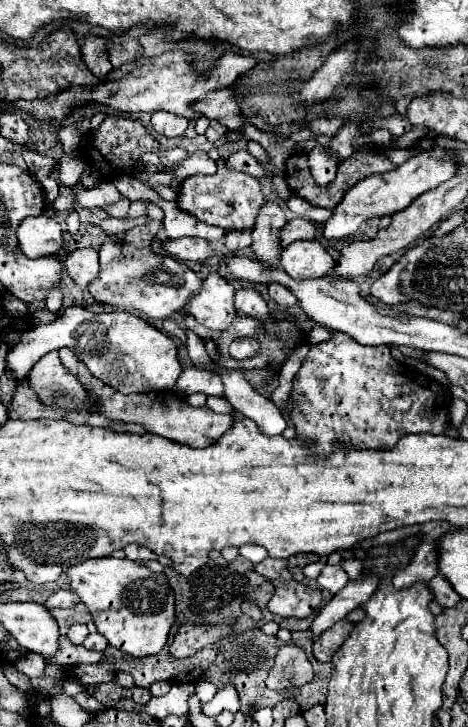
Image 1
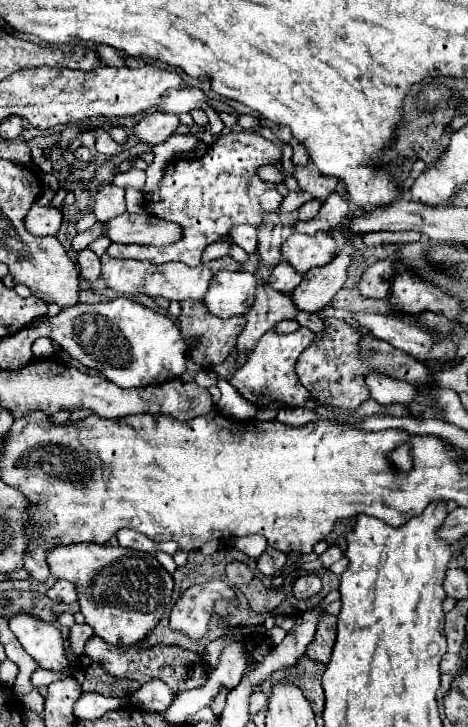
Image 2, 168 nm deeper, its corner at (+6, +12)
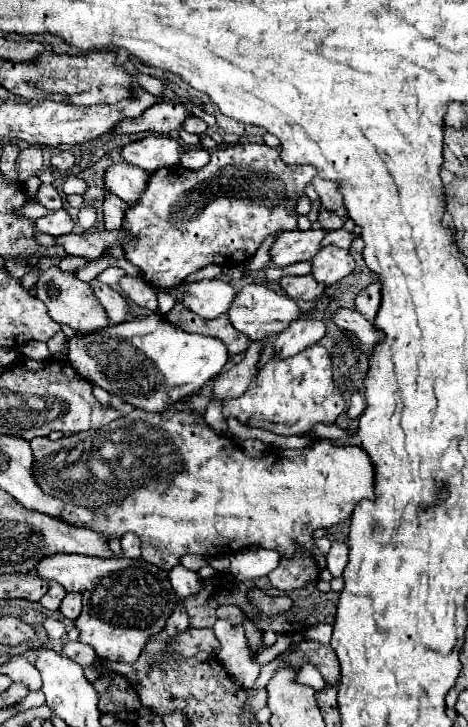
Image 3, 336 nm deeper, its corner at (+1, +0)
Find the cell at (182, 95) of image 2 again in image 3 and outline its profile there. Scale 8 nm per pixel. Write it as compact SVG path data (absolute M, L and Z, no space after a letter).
M156 102L142 116L132 120L122 120L114 126L114 134L132 134L132 132L152 132L152 134L170 134L182 128L184 120L190 118L192 112L184 104L174 102Z

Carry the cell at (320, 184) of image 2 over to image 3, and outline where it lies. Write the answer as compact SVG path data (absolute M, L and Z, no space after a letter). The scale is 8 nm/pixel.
M314 178L312 180L312 186L316 188L316 192L318 192L318 196L320 196L320 202L322 202L322 206L326 208L326 210L340 210L344 204L342 204L342 196L340 196L340 192L338 192L338 186L334 184L334 182L330 182L330 180L322 180L322 178Z

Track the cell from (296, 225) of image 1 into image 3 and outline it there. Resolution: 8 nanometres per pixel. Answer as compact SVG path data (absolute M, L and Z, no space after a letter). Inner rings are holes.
M320 210L320 214L318 214L318 224L320 224L322 228L328 228L328 230L338 230L338 228L342 228L344 220L346 220L346 218L340 218L340 216L336 216L334 212L326 212L326 210ZM334 222L336 222L336 224L334 224ZM324 224L328 224L328 226L324 226Z

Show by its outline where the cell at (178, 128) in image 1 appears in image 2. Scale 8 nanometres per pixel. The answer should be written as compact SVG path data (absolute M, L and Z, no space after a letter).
M149 112L147 116L143 116L137 126L133 128L133 134L151 146L163 144L177 128L179 118L173 114L163 114L163 112Z

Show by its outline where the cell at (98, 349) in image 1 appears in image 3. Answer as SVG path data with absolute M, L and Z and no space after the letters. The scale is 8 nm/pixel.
M160 314L140 316L122 324L108 324L98 332L86 332L86 336L82 336L82 332L74 332L68 348L70 348L68 362L84 380L90 380L96 386L102 386L104 390L132 404L134 408L140 408L146 412L162 412L172 402L190 396L200 386L204 386L210 378L216 378L228 360L226 346L218 338L182 332L180 328L174 328L174 324L164 320Z

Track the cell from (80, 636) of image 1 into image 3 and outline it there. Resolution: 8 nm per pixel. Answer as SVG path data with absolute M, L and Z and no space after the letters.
M46 620L44 628L46 628L50 638L64 638L64 634L66 634L66 628L60 620Z

